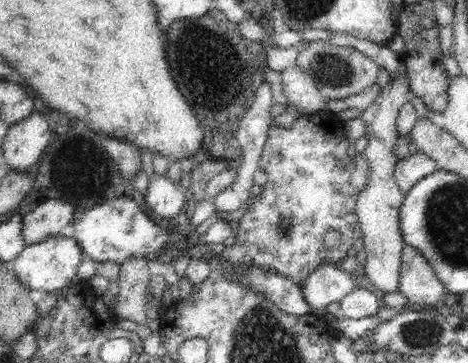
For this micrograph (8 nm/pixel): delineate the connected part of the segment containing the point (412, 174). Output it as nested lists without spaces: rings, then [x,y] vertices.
[[[415,152],[409,158],[395,164],[393,177],[399,188],[406,192],[422,178],[437,170],[436,162],[425,153]]]

